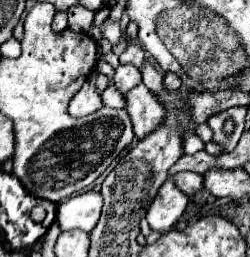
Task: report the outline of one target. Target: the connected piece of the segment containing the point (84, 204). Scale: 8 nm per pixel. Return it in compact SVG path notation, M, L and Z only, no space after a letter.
M86 191L82 195L70 197L58 205L56 211L56 223L60 225L60 231L74 231L82 229L90 233L100 217L102 199L98 191Z

